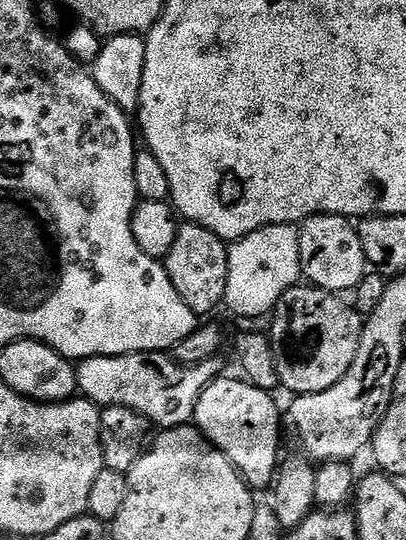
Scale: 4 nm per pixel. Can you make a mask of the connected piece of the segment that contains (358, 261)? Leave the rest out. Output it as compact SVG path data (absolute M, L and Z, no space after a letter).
M314 214L298 227L301 248L301 272L308 283L333 294L342 295L343 290L354 291L361 284L369 267L365 248L361 248L361 236L352 219L339 214Z

